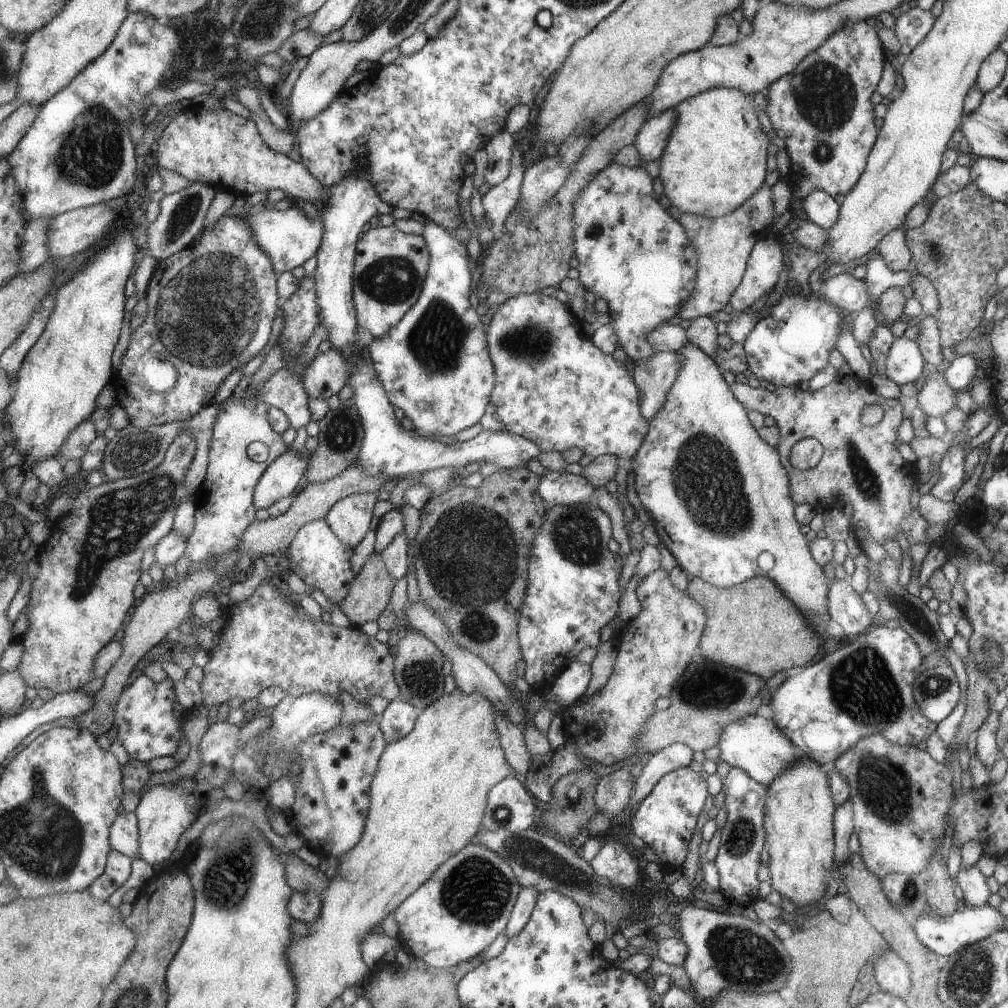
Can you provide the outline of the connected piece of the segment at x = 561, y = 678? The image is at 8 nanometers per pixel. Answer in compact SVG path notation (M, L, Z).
M572 660L567 667L557 675L552 687L548 690L553 694L559 708L569 706L573 701L580 701L590 679L590 665Z

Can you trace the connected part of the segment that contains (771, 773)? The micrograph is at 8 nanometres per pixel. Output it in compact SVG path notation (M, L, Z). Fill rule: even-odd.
M757 715L745 716L741 720L729 722L719 736L719 756L717 760L729 764L731 767L739 767L745 770L753 780L763 784L766 788L785 770L793 760L797 760L801 754L797 747L781 734L772 719Z

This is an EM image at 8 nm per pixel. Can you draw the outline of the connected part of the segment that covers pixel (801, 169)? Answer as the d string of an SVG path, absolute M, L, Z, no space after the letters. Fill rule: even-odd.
M865 21L845 24L845 26L841 26L837 32L833 32L833 36L829 36L819 48L815 48L813 52L809 52L789 74L780 76L779 79L771 83L764 91L766 101L765 112L767 112L767 117L776 136L779 136L783 141L784 149L789 158L789 173L791 175L792 186L797 189L797 192L793 193L795 193L794 195L797 196L799 200L805 198L805 196L807 196L809 192L813 192L813 190L822 190L832 197L837 196L837 194L845 194L849 192L849 190L855 186L857 180L860 179L863 166L865 166L865 156L871 154L872 147L875 146L873 142L875 142L875 136L877 136L877 130L875 130L875 124L873 124L873 112L871 112L873 108L871 108L869 96L876 90L881 76L884 64L883 49L879 38L877 38L876 28L871 28Z

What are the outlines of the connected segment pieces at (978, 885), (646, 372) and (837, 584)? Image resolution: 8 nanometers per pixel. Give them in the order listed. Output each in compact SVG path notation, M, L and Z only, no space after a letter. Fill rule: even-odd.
M959 865L959 870L955 876L956 885L962 890L962 904L979 908L987 905L989 890L985 883L986 877L979 872L977 866L963 868Z
M676 351L655 352L647 360L634 363L631 370L637 388L641 388L641 416L649 420L661 408L677 376L679 356Z
M834 577L833 582L829 584L828 614L841 626L845 636L857 636L877 623L873 616L869 614L869 610L859 598L858 593L849 585L848 578L839 580L839 578Z

